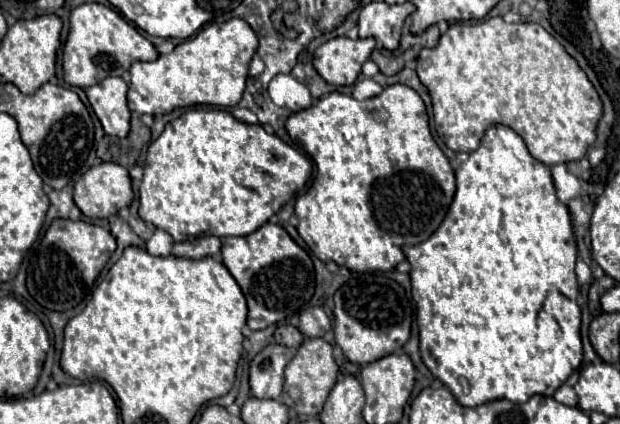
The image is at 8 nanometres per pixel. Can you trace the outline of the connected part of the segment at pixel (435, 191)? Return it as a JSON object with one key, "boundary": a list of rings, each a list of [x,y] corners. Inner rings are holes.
{"boundary":[[[389,85],[389,87],[383,89],[383,93],[379,93],[377,97],[371,97],[367,101],[355,101],[351,95],[333,91],[333,93],[329,93],[329,97],[321,97],[309,109],[293,113],[287,119],[285,129],[287,129],[289,137],[295,143],[299,143],[303,147],[303,151],[317,165],[317,177],[315,177],[313,185],[309,187],[309,191],[305,195],[297,197],[297,201],[295,201],[295,215],[299,219],[297,231],[299,231],[301,239],[307,243],[307,247],[313,251],[313,255],[319,257],[321,261],[335,261],[337,265],[347,267],[349,271],[391,271],[391,269],[395,269],[397,263],[401,263],[405,259],[405,255],[401,253],[401,245],[417,245],[417,243],[429,239],[431,233],[443,221],[443,217],[445,217],[445,213],[447,213],[447,209],[453,201],[453,195],[455,195],[455,173],[453,173],[447,157],[443,155],[443,151],[437,147],[437,143],[431,137],[429,117],[427,117],[423,99],[411,87],[407,87],[407,85]]]}

